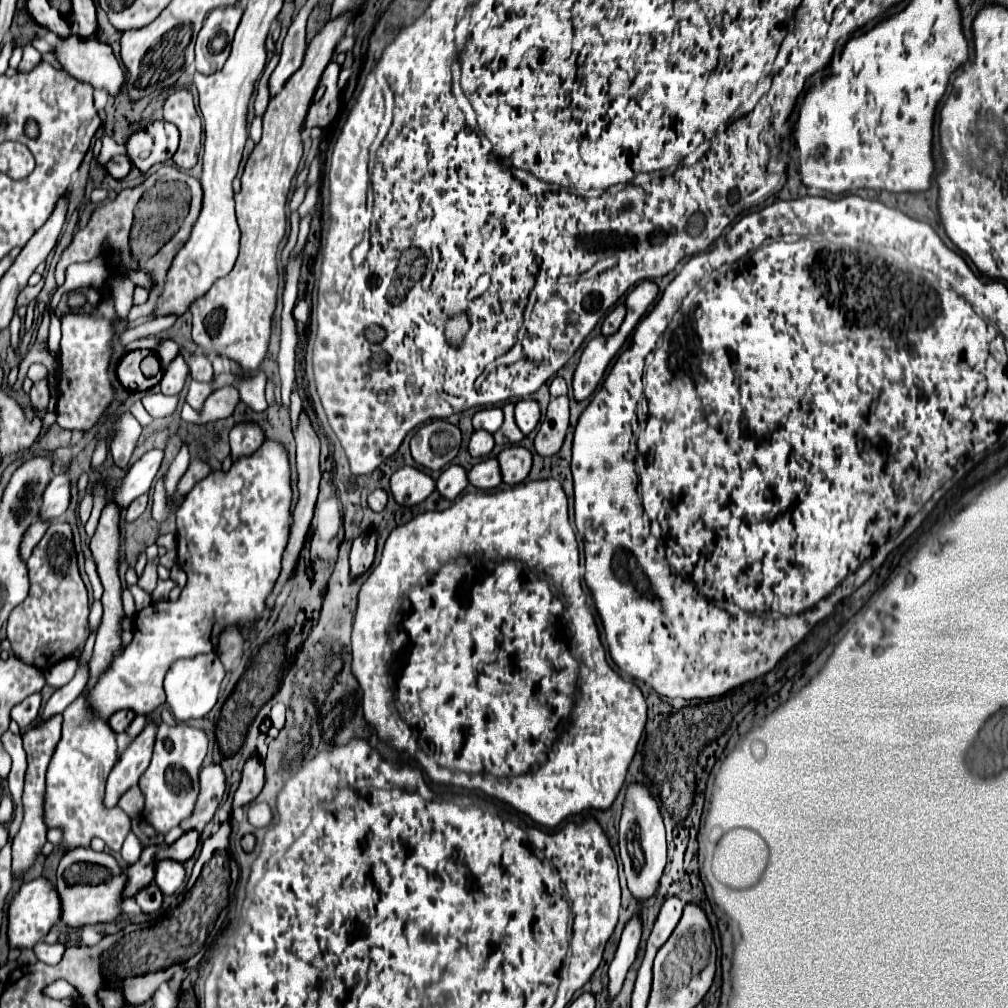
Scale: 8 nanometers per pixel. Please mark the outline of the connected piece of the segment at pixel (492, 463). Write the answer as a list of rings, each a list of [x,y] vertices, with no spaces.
[[[486,458],[480,464],[476,464],[470,472],[468,472],[470,484],[474,484],[480,490],[492,490],[498,488],[502,484],[502,472],[498,466],[498,458]]]

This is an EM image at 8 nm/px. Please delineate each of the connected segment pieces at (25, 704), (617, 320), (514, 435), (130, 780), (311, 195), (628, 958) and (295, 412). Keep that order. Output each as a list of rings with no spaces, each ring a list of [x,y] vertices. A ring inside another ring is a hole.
[[[32,694],[32,696],[28,696],[26,700],[22,700],[20,704],[16,704],[14,708],[12,708],[12,720],[22,728],[22,730],[26,730],[36,718],[38,718],[38,710],[40,710],[40,694]]]
[[[620,302],[620,304],[616,304],[616,308],[606,316],[606,320],[604,320],[604,324],[602,324],[602,334],[604,334],[604,336],[614,334],[614,332],[620,328],[624,316],[626,316],[626,306]]]
[[[508,402],[504,404],[504,424],[502,428],[494,434],[494,440],[498,446],[510,446],[510,444],[518,444],[524,434],[518,430],[516,422],[514,422],[514,402]]]
[[[148,722],[146,728],[132,740],[132,744],[120,756],[120,762],[112,768],[106,784],[106,798],[104,804],[114,808],[120,794],[124,794],[130,786],[138,784],[138,778],[150,764],[152,750],[154,750],[154,734],[158,730],[156,722]]]
[[[319,179],[307,190],[305,199],[298,208],[298,213],[301,219],[303,219],[317,205],[320,197],[320,185],[321,180]]]
[[[632,918],[622,932],[618,950],[616,950],[614,960],[610,964],[610,970],[608,970],[608,978],[610,978],[608,980],[608,1000],[614,1000],[620,994],[626,972],[630,970],[630,966],[636,958],[638,944],[640,944],[640,920]]]
[[[296,380],[293,385],[293,392],[291,394],[290,403],[290,417],[291,417],[291,427],[294,432],[294,428],[298,422],[298,416],[302,409],[302,399],[299,396]]]

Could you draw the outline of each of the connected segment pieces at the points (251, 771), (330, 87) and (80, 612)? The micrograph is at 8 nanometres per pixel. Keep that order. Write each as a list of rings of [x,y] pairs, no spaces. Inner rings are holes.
[[[250,758],[244,764],[242,770],[242,780],[234,793],[232,808],[238,808],[256,798],[256,794],[264,786],[264,766],[258,758]]]
[[[330,62],[328,70],[322,74],[320,86],[314,94],[314,100],[312,100],[312,106],[308,110],[304,126],[328,128],[334,122],[334,118],[338,116],[340,106],[342,106],[338,76],[340,76],[340,72],[336,72],[336,62]]]
[[[54,522],[42,542],[36,544],[28,558],[30,594],[18,604],[8,618],[8,640],[12,652],[26,664],[48,672],[58,662],[82,654],[90,634],[88,626],[88,590],[78,572],[78,560],[74,552],[72,526],[68,522]],[[66,554],[66,560],[62,556]]]

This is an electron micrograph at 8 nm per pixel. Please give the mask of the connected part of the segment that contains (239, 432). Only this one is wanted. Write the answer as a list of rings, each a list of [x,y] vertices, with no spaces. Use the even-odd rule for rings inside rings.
[[[242,422],[236,424],[230,430],[230,448],[232,448],[232,460],[236,460],[238,456],[250,456],[252,452],[256,452],[260,448],[260,444],[264,442],[264,430],[262,426],[254,424],[254,422]]]

